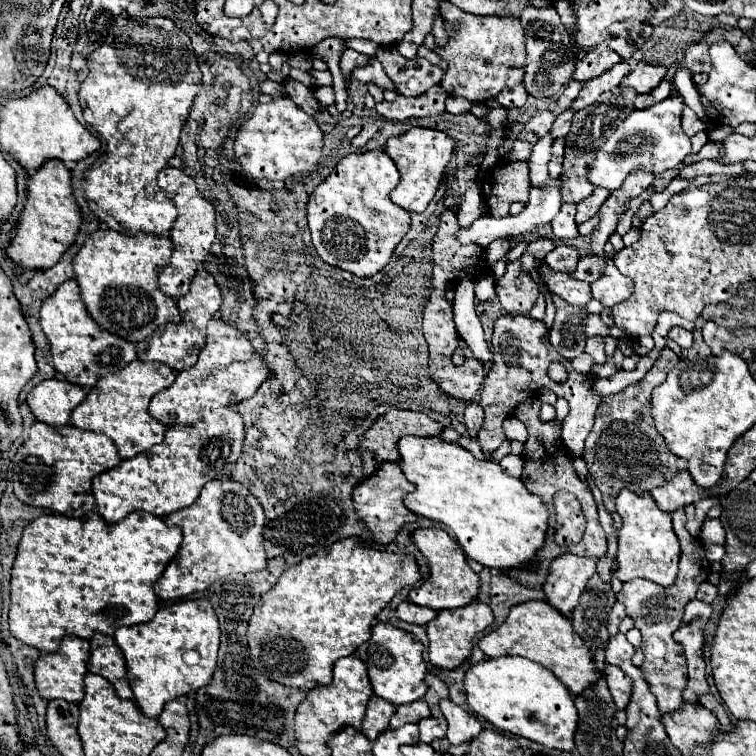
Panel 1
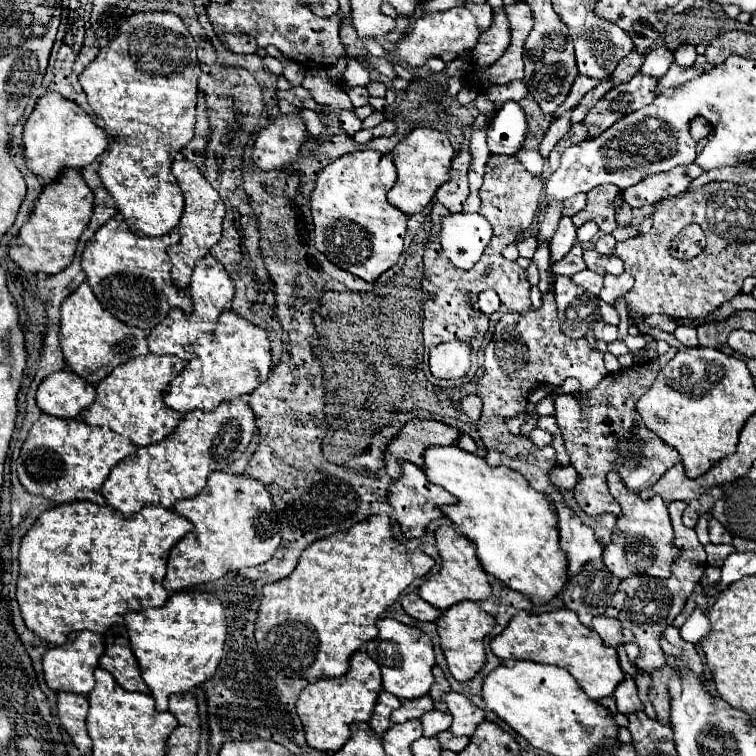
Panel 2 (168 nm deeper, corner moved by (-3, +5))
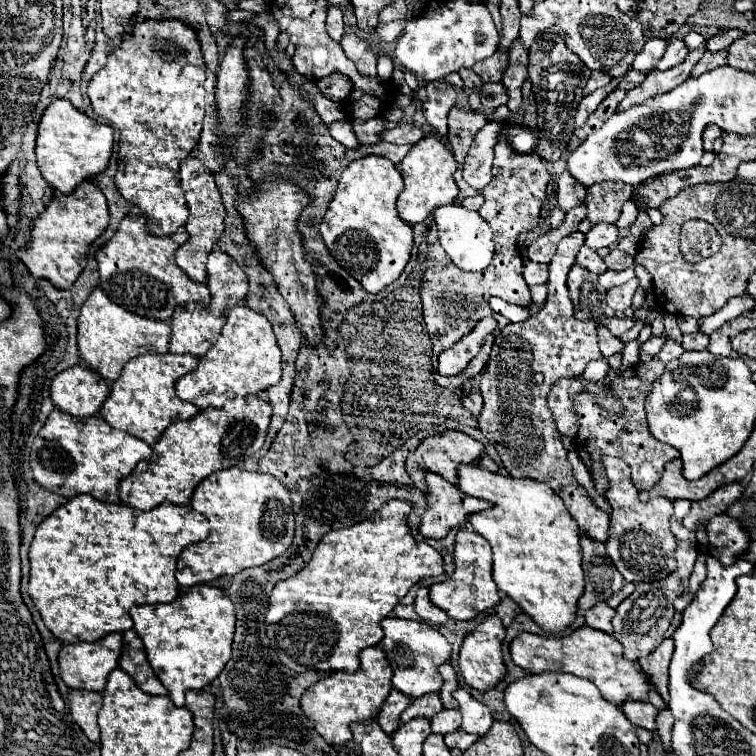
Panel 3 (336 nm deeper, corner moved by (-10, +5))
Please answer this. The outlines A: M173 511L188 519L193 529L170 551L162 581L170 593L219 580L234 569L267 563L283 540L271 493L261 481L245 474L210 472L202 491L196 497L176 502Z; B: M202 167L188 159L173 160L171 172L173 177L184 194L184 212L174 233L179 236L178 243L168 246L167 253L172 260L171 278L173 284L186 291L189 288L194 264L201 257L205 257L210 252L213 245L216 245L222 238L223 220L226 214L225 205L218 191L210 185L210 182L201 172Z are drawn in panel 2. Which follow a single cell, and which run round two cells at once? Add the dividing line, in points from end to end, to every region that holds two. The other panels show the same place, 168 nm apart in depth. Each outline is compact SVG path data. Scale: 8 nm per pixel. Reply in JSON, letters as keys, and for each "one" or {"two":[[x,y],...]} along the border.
{"A":"one","B":"one"}

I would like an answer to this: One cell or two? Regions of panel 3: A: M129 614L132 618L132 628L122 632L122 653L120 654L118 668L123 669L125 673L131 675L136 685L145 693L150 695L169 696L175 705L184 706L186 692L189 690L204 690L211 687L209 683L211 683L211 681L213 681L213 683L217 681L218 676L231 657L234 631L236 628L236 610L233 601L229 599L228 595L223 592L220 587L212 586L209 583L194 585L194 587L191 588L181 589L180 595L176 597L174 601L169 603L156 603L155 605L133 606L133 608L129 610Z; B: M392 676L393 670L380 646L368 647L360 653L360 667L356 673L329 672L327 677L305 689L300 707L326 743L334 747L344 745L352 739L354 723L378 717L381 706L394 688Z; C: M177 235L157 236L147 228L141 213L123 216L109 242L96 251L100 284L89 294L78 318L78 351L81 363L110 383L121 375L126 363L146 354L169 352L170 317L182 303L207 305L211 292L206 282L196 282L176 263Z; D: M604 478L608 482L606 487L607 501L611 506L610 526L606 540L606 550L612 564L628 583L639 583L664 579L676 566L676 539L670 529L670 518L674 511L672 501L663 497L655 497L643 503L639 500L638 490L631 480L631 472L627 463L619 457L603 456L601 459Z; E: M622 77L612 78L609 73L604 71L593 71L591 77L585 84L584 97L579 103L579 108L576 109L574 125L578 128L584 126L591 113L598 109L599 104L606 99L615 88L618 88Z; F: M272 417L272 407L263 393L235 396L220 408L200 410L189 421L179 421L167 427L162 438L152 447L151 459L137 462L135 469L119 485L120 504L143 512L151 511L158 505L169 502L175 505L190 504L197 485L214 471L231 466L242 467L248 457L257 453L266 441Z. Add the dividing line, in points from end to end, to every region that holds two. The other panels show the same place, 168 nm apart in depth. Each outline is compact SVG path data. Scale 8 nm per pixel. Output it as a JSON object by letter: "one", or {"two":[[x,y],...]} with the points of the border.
{"A":{"two":[[133,628],[143,645],[146,659],[152,671],[166,689],[168,695]]},"B":"one","C":{"two":[[97,286],[116,304],[132,312],[149,318],[169,320]]},"D":"one","E":{"two":[[611,77],[608,83],[584,96]]},"F":"one"}

